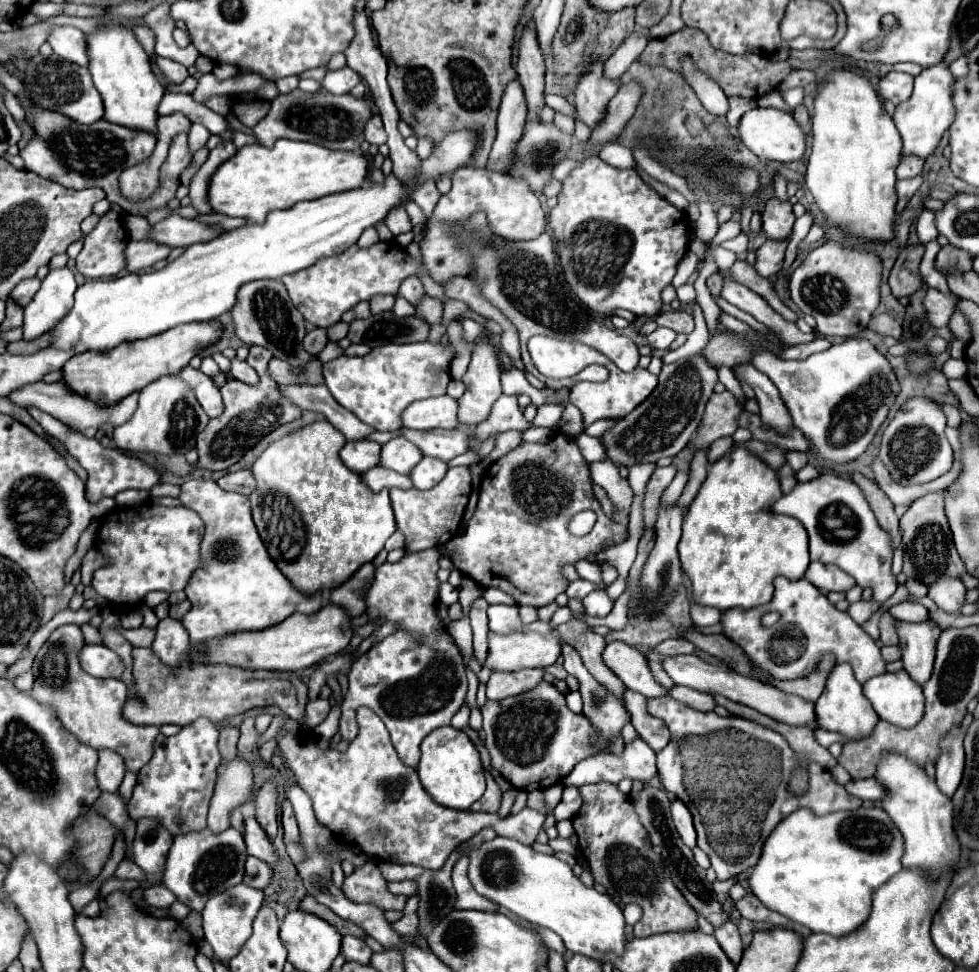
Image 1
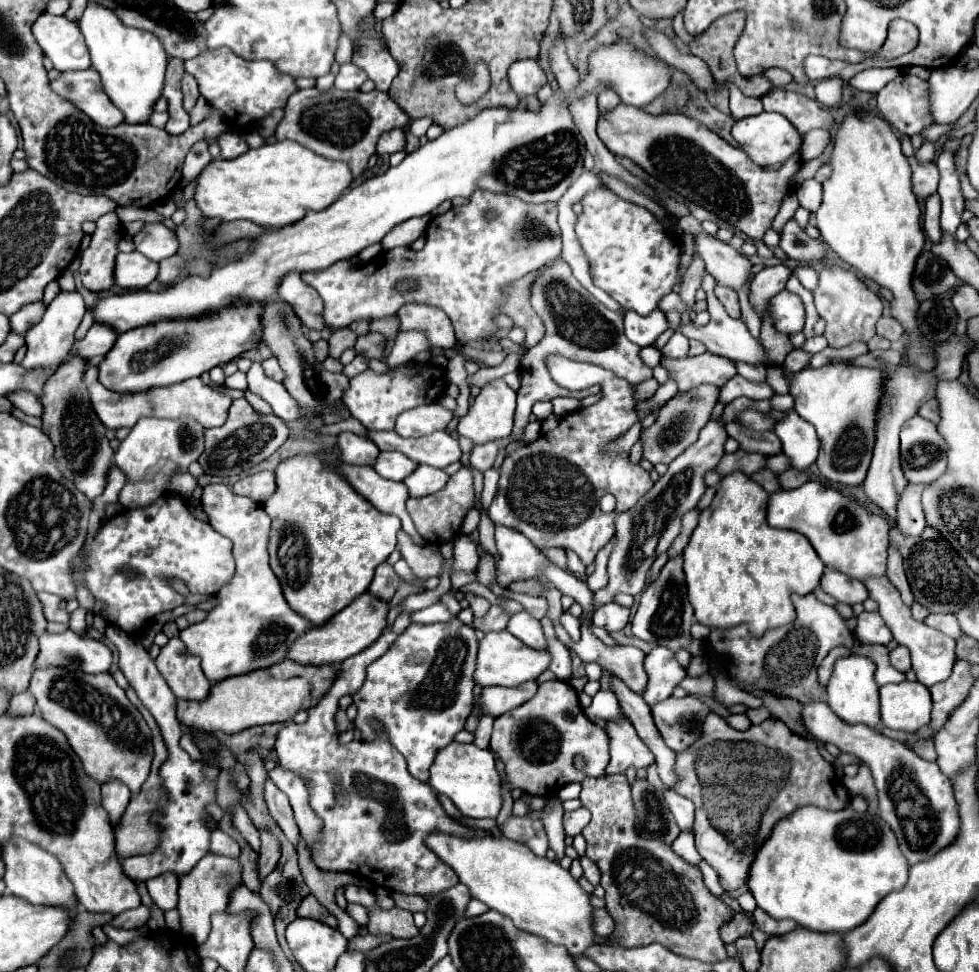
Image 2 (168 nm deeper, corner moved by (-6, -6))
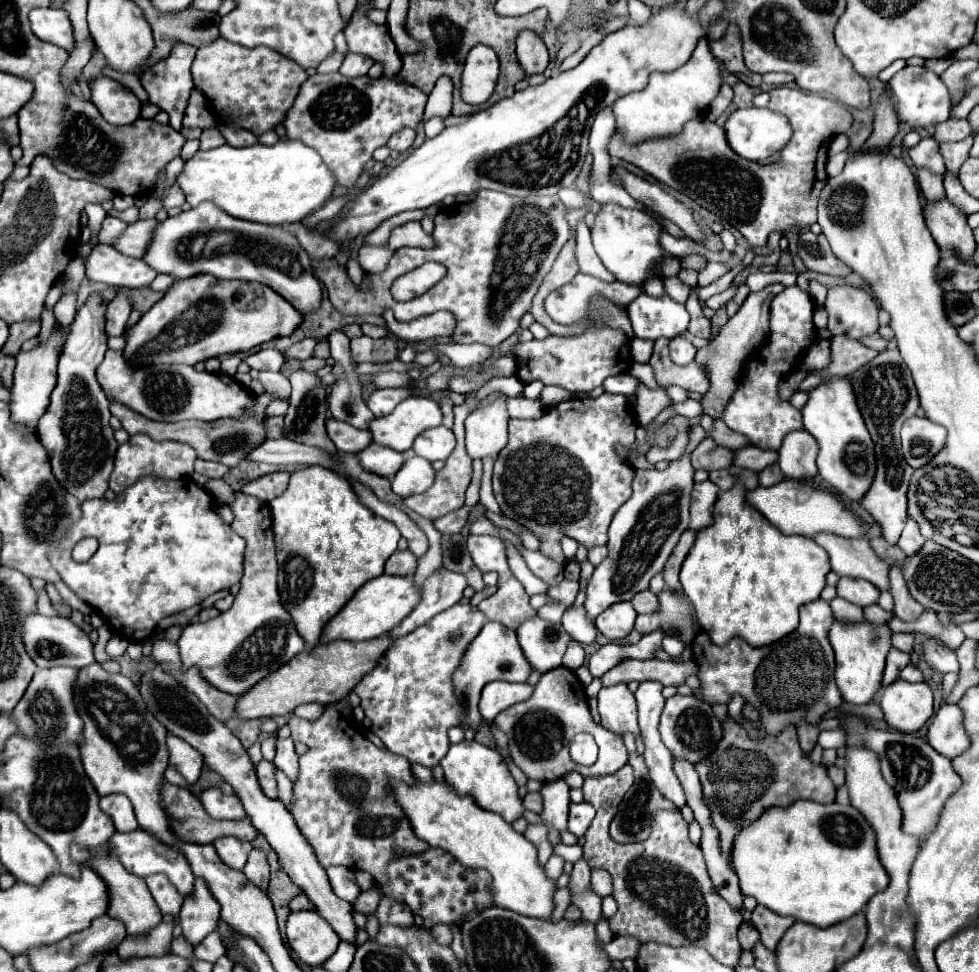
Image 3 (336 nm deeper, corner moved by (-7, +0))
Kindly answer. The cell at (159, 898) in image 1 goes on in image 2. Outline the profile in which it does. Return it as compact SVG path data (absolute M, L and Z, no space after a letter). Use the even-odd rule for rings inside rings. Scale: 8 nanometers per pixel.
M140 906L136 910L128 910L128 912L122 912L118 916L114 916L110 920L110 924L114 928L126 928L126 930L134 930L134 928L142 928L146 922L148 922L148 916L150 916L150 910L146 906Z

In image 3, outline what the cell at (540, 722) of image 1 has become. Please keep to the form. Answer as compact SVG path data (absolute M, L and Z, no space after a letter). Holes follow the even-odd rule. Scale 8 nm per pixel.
M555 668L541 676L541 680L535 686L535 692L529 700L519 702L511 706L509 710L503 710L493 720L493 726L503 730L509 740L509 752L513 762L525 772L527 778L539 780L539 782L553 782L563 778L569 772L579 772L583 778L587 776L607 776L617 772L621 766L627 764L627 750L623 746L621 736L611 734L601 724L597 724L591 718L587 696L577 680L575 672L569 668ZM587 732L595 738L599 746L599 758L593 766L585 768L569 760L569 742L575 734Z

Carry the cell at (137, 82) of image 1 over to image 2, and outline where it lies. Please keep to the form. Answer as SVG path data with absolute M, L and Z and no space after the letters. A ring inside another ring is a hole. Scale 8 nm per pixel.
M88 2L80 18L80 30L90 50L92 68L102 76L106 94L124 112L126 122L130 124L148 122L148 116L152 114L152 106L162 94L164 72L168 62L168 56L160 40L150 32L126 26L116 16L114 10L98 2Z

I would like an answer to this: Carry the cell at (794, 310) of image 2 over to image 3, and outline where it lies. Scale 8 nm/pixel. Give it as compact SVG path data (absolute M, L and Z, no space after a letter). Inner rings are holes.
M797 284L787 286L781 294L773 298L769 340L757 352L753 352L751 358L747 360L743 380L723 412L723 422L731 430L745 434L759 448L779 450L785 434L803 428L801 412L793 408L789 402L779 400L777 386L779 386L779 380L795 368L803 350L813 342L813 336L815 336L813 310L815 306L809 292L801 290Z

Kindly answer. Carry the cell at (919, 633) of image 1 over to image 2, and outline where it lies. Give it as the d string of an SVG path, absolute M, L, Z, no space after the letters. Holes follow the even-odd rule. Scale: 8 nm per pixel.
M886 576L866 578L864 586L868 588L870 598L880 604L880 616L884 618L884 622L892 630L894 640L910 650L910 654L912 654L912 670L916 672L918 682L922 682L928 688L938 684L938 682L944 682L952 674L952 668L954 668L954 662L956 662L956 656L954 656L956 642L950 636L944 636L944 632L926 626L924 622L916 622L912 618L912 614L910 614L910 608L902 602L900 592L890 584L890 580Z

